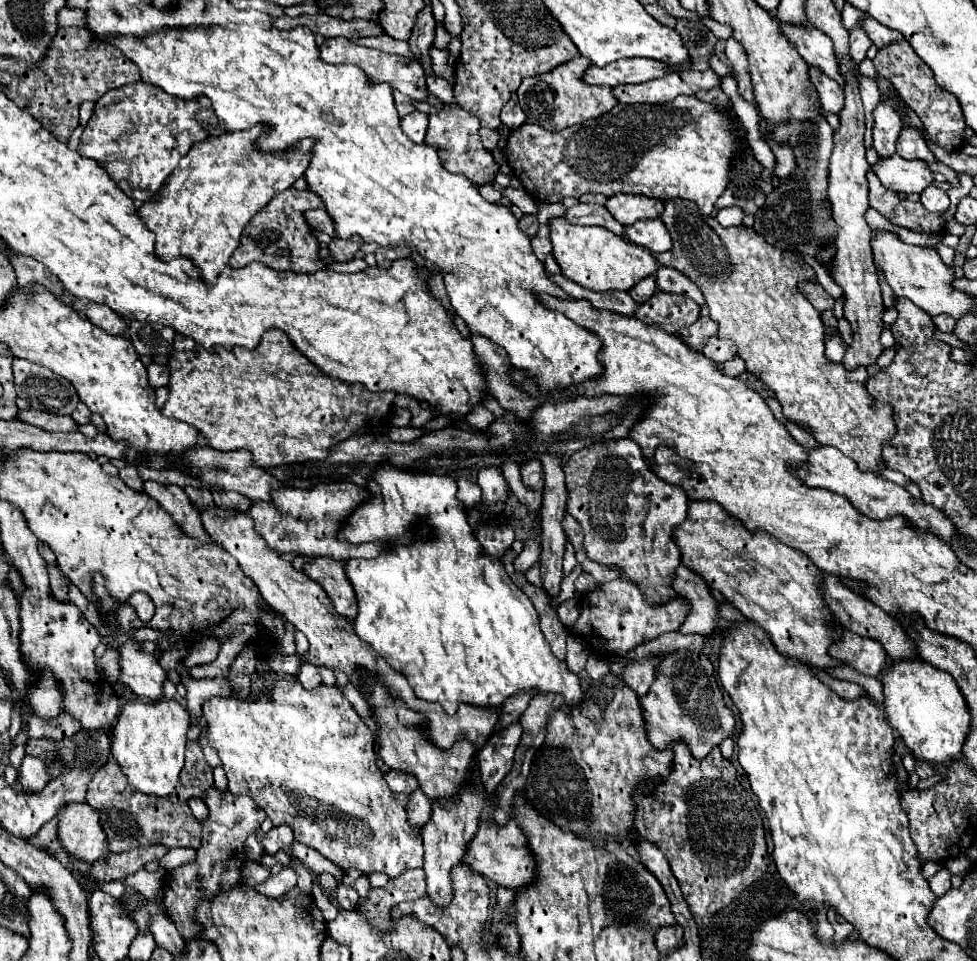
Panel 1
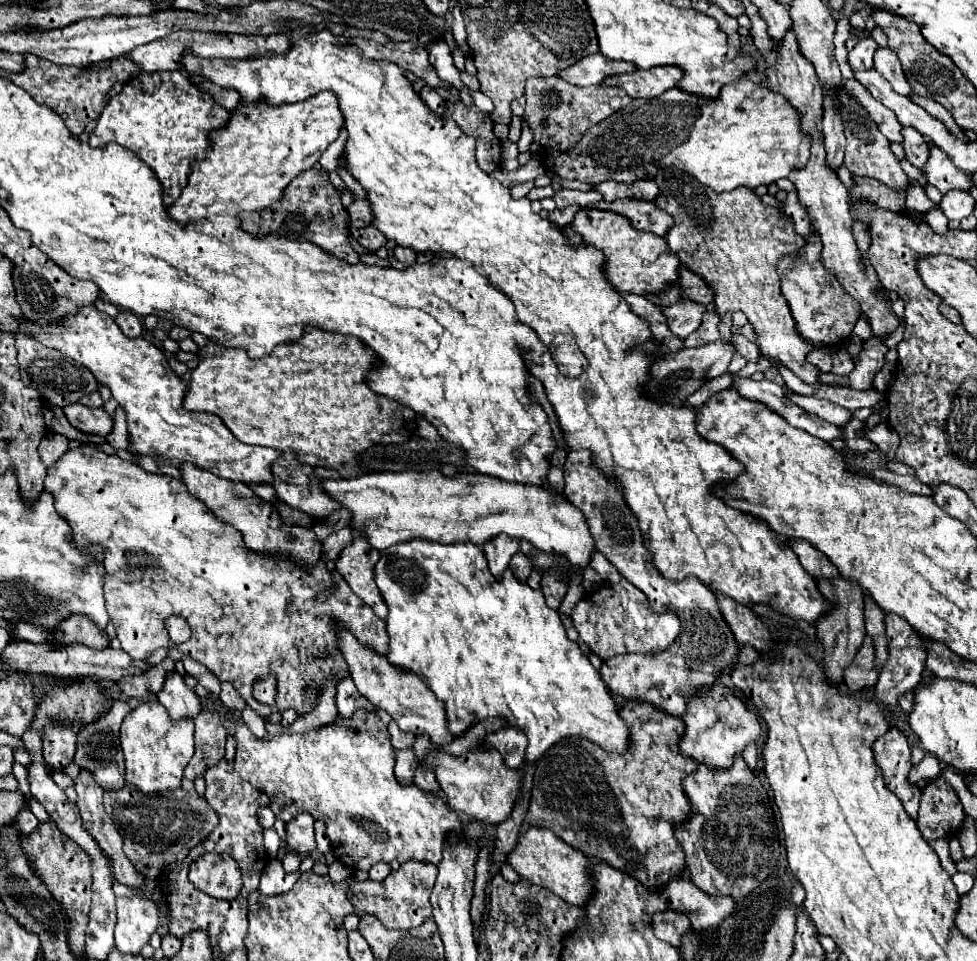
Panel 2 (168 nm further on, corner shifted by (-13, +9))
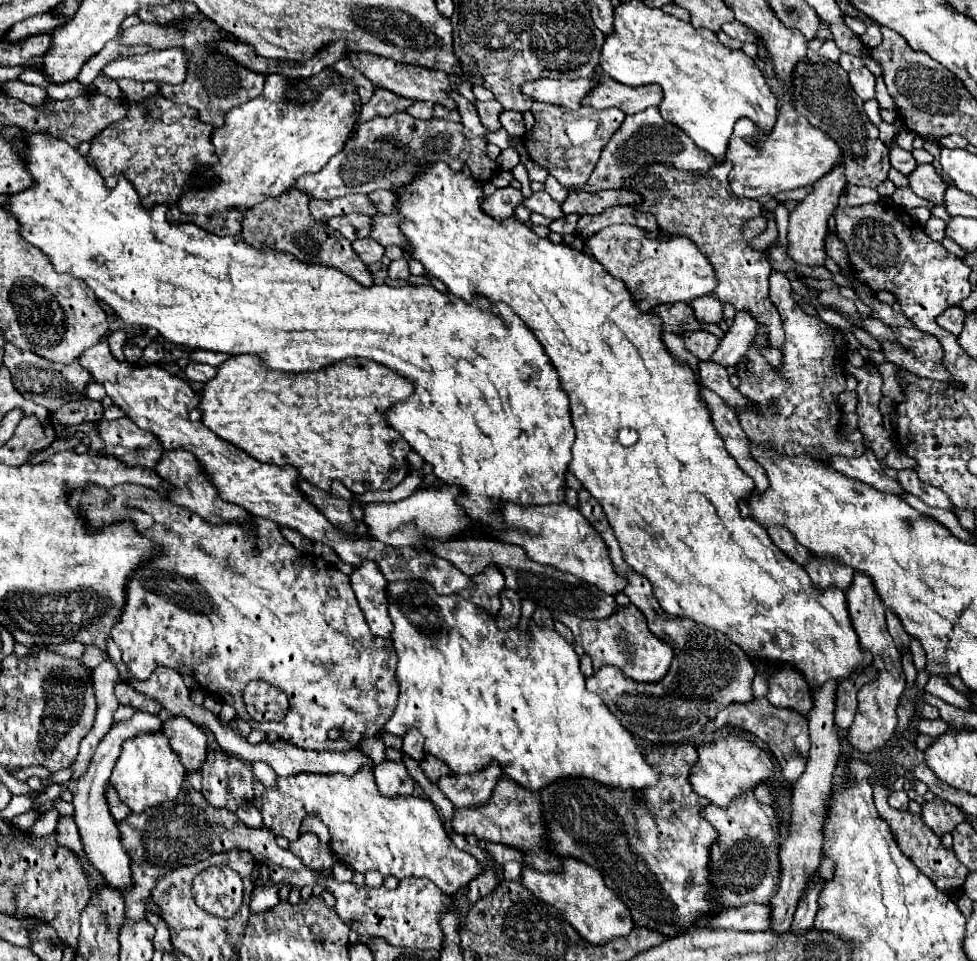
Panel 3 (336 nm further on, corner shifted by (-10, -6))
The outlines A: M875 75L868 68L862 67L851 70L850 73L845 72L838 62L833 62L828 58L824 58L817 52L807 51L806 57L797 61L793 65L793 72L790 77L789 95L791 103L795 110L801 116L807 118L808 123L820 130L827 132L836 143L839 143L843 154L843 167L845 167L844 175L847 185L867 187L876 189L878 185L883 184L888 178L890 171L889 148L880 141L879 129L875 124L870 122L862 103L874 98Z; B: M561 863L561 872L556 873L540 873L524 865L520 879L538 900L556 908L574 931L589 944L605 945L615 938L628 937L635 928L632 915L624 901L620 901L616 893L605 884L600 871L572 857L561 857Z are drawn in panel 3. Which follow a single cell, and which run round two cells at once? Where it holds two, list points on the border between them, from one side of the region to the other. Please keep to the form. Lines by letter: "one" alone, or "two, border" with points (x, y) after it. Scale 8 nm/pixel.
A: two, border (849, 73), (848, 81), (852, 90), (863, 101)
B: one

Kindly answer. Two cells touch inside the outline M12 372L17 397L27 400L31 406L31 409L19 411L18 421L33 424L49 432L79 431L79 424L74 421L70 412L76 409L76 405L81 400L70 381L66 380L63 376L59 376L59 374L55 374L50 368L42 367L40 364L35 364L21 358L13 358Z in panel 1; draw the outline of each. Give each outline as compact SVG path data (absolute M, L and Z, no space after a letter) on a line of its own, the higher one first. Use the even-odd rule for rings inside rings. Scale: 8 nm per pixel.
M13 358L12 372L17 397L27 400L31 409L66 414L81 401L74 385L50 368Z
M27 409L26 411L19 411L17 419L49 432L79 431L79 424L74 421L70 413L54 414L54 412Z

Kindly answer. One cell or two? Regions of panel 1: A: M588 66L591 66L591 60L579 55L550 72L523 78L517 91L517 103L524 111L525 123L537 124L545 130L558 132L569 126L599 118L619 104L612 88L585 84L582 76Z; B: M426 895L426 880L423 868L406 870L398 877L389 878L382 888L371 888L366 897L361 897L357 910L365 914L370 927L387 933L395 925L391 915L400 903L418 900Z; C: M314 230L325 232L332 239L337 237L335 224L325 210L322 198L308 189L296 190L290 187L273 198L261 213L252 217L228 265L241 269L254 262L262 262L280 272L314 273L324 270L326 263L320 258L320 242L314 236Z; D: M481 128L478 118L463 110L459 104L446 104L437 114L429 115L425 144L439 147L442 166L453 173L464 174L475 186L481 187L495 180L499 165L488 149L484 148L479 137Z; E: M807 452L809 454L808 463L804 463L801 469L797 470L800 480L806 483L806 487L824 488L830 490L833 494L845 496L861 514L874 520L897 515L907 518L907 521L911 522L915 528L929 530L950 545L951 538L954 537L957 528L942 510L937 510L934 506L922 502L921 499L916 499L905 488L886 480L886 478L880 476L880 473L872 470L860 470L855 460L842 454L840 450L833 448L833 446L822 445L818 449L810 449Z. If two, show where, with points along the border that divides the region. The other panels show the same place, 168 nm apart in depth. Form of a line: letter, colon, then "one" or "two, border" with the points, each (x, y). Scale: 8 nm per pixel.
A: one
B: one
C: two, border (323, 208), (312, 208), (304, 213), (307, 223), (313, 230)
D: one
E: one

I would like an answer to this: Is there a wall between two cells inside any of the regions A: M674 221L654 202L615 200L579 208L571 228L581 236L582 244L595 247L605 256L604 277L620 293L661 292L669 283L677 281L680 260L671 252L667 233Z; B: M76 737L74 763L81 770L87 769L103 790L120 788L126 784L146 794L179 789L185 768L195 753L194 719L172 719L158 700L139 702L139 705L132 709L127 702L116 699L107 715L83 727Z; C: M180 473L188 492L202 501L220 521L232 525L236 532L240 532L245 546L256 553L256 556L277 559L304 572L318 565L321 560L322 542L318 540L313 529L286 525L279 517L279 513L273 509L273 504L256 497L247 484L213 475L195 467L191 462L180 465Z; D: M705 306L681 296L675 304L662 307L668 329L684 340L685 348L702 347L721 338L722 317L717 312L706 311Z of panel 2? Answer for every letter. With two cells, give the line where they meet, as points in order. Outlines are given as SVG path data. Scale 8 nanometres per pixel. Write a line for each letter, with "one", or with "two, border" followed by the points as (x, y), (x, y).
A: two, border (593, 206), (603, 210), (611, 210), (624, 216), (636, 230), (652, 232), (665, 238)
B: two, border (132, 709), (124, 717), (119, 727), (119, 747), (124, 760), (124, 780), (126, 783)
C: one
D: two, border (706, 311), (698, 327), (684, 340)

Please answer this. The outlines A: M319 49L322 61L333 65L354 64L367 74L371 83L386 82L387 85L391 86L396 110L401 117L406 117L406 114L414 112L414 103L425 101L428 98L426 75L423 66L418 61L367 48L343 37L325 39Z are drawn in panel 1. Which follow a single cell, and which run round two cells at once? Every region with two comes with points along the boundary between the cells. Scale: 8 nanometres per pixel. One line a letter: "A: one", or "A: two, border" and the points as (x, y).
A: two, border (393, 89), (402, 91), (413, 103)

